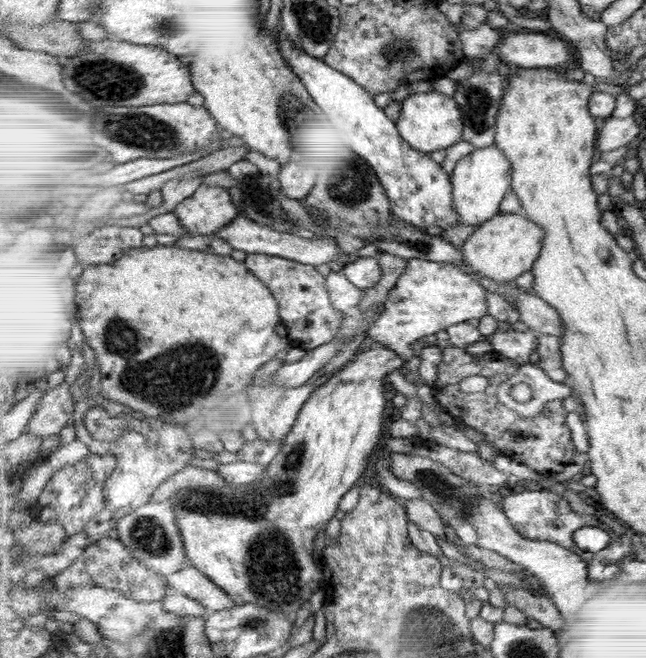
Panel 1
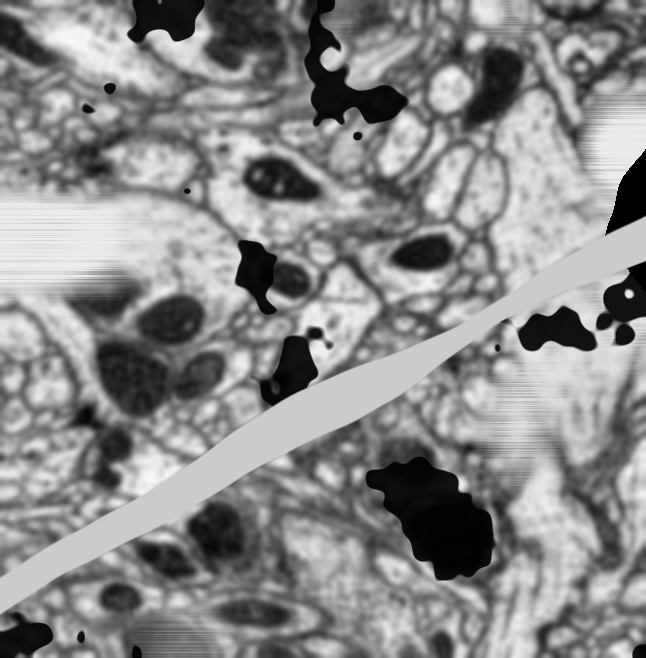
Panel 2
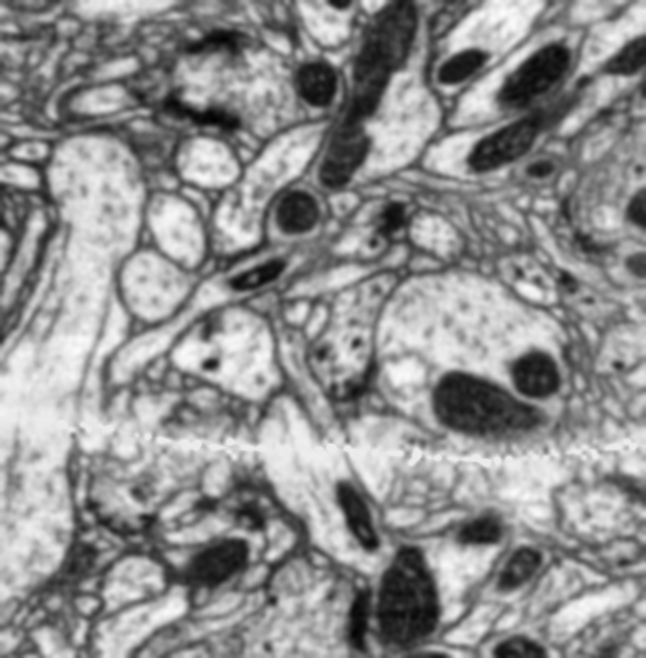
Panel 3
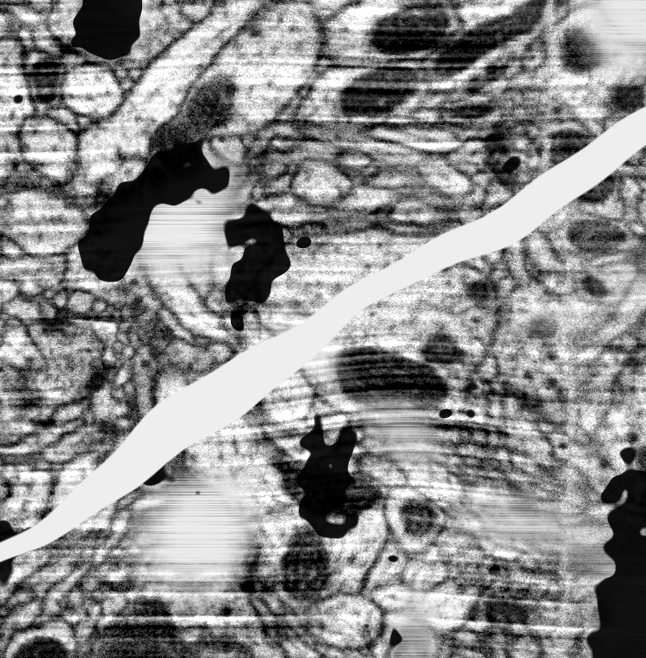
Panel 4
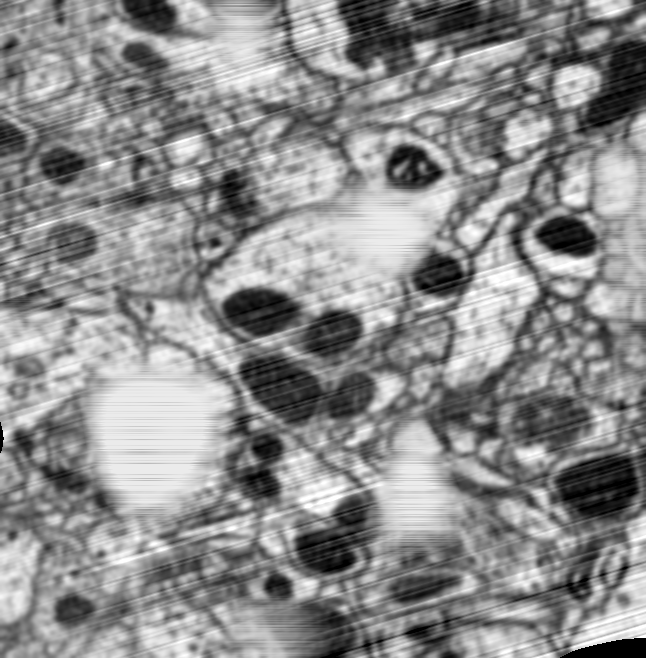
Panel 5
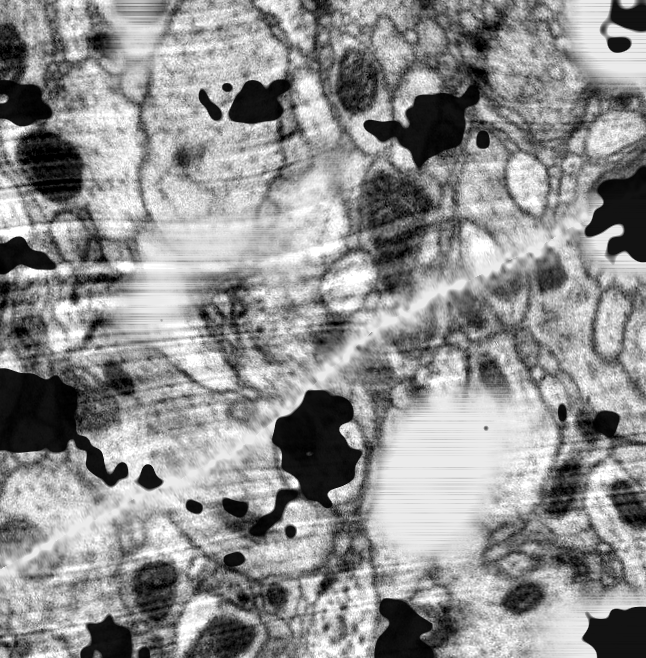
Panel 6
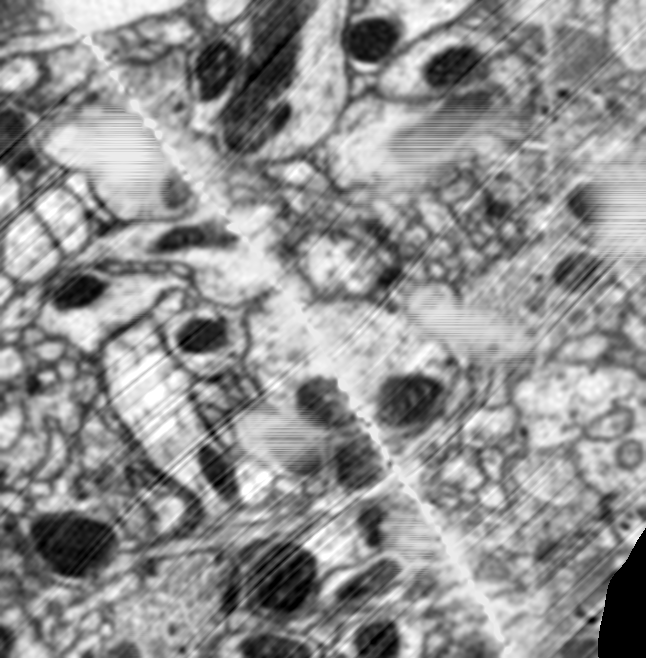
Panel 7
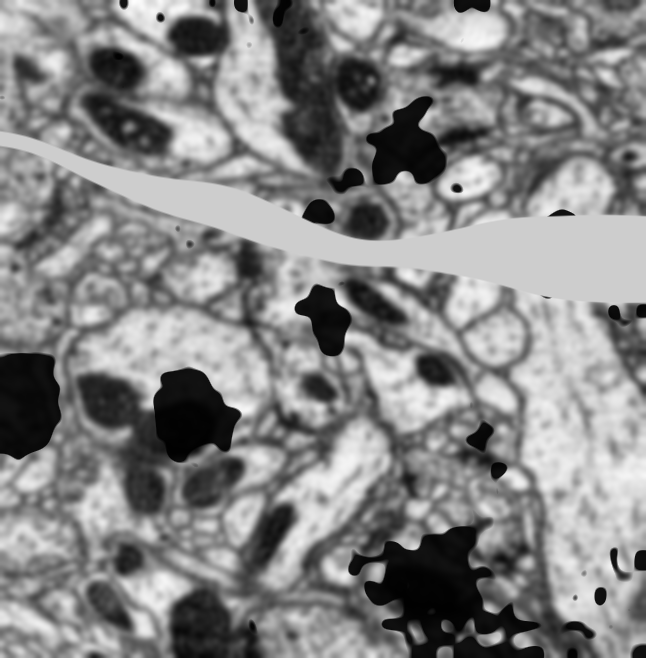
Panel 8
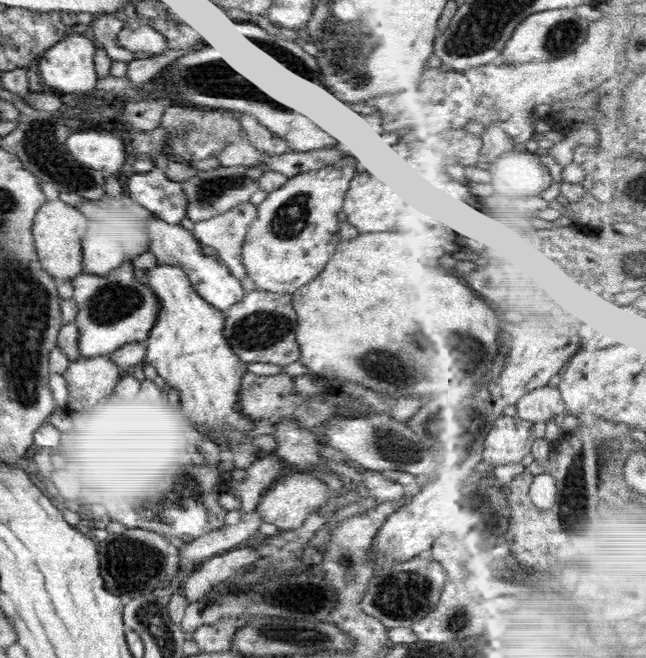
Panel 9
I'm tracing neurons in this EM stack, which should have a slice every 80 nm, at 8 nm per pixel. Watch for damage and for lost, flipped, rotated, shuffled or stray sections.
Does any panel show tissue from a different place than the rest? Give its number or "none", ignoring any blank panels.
6

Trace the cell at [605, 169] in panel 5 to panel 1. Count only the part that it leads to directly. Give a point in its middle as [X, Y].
[503, 249]

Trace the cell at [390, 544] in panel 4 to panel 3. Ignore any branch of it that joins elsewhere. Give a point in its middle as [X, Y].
[471, 629]

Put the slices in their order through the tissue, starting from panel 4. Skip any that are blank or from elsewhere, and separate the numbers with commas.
4, 1, 3, 8, 7, 2, 5, 9

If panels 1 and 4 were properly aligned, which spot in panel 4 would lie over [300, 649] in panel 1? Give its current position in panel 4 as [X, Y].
[285, 638]

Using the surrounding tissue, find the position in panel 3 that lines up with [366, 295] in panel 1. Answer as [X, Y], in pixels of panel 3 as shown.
[294, 338]

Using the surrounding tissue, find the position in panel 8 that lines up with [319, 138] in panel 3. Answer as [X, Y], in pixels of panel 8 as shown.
[351, 142]

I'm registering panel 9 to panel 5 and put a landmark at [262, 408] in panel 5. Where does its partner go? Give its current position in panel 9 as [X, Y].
[471, 464]

